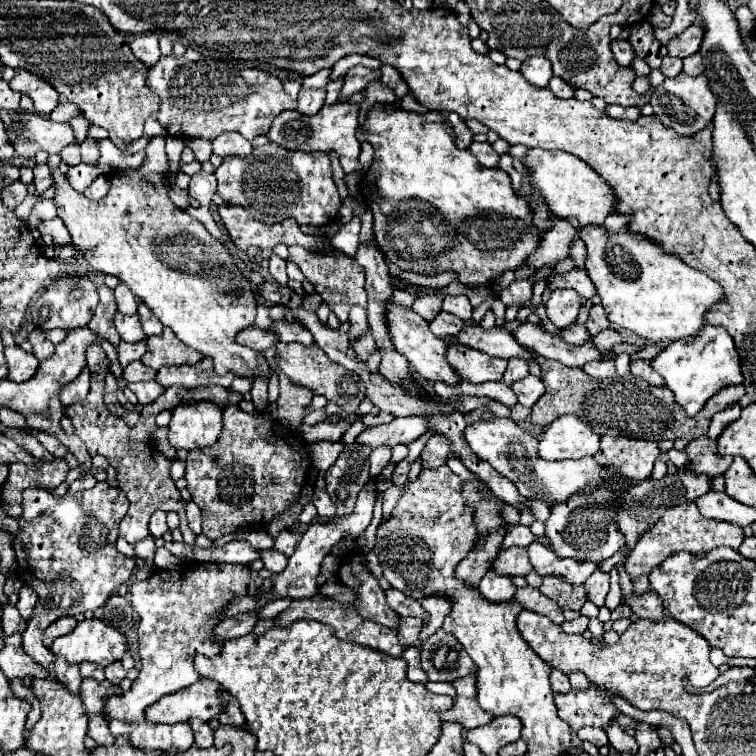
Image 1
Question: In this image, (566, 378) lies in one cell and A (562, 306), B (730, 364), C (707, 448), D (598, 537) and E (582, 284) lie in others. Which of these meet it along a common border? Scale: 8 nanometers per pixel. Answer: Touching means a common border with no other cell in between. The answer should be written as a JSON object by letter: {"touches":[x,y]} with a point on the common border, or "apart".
{"A":"apart","B":{"touches":[705,403]},"C":{"touches":[698,438]},"D":{"touches":[630,437]},"E":"apart"}

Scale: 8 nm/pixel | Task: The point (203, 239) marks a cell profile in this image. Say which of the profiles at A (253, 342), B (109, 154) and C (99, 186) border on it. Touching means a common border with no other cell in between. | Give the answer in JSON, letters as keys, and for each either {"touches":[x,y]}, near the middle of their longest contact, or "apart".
{"A":{"touches":[245,345]},"B":{"touches":[132,166]},"C":{"touches":[99,199]}}

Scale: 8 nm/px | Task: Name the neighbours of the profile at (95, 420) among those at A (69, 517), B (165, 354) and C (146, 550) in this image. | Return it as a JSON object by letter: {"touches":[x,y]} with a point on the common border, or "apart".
{"A":{"touches":[120,522]},"B":"apart","C":{"touches":[137,543]}}

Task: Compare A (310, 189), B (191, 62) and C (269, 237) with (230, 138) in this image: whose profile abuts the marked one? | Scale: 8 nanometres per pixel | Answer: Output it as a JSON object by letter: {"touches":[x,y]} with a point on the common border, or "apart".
{"A":{"touches":[239,155]},"B":{"touches":[234,131]},"C":"apart"}

